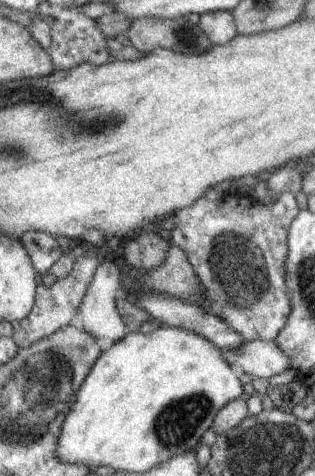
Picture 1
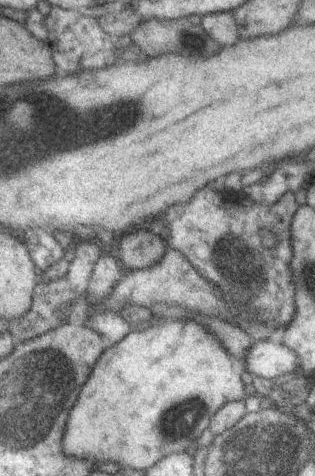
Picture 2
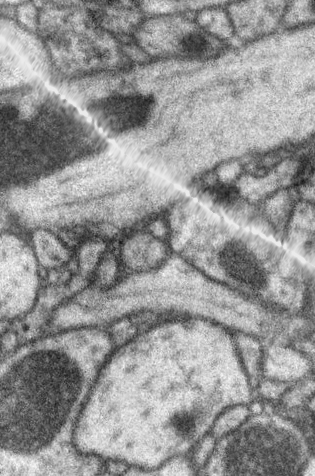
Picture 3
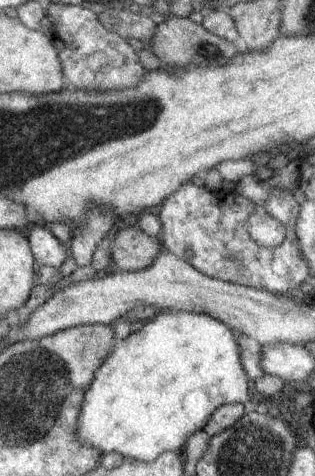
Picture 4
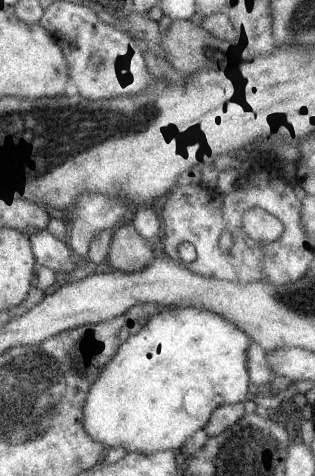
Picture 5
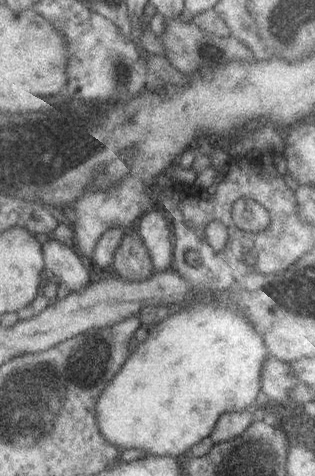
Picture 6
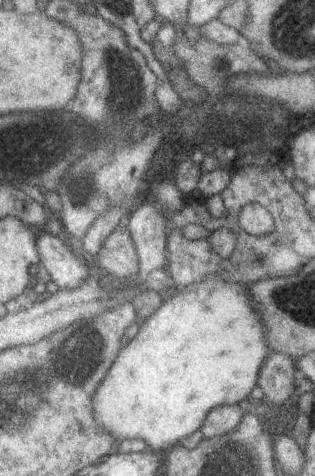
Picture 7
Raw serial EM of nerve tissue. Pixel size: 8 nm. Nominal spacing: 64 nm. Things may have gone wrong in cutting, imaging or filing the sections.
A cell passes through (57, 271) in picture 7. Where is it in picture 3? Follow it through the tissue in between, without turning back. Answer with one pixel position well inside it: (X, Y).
(51, 252)

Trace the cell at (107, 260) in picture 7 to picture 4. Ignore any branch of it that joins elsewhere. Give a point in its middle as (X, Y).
(132, 249)

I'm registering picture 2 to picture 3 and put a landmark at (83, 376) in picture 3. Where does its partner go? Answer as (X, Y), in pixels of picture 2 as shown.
(78, 373)

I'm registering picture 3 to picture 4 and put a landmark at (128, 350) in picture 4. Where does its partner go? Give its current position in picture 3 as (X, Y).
(133, 353)

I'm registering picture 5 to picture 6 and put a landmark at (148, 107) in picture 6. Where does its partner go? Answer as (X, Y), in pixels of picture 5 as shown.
(156, 113)

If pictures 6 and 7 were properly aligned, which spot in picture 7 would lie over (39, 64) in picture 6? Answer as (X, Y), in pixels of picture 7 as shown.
(47, 70)

